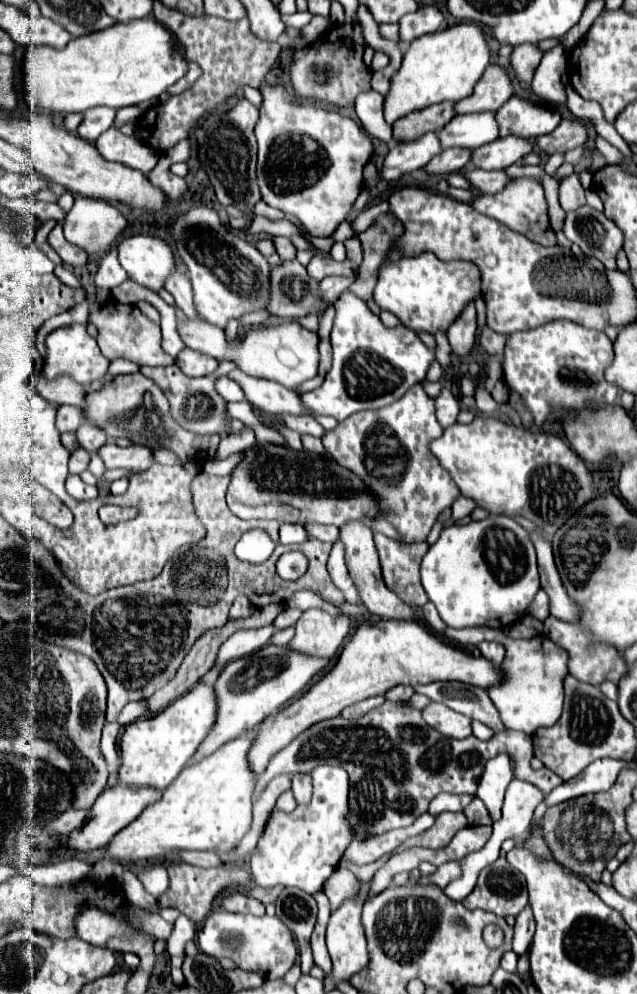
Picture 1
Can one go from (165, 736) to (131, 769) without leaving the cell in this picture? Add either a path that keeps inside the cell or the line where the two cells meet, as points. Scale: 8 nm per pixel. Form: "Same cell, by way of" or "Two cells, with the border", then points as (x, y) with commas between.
Same cell, by way of (141, 741)

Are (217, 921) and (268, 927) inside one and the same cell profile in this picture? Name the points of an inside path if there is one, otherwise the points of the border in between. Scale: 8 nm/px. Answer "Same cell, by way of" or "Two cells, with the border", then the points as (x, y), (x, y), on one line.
Same cell, by way of (242, 925)

